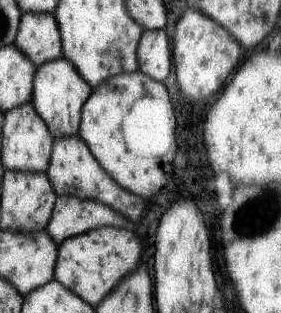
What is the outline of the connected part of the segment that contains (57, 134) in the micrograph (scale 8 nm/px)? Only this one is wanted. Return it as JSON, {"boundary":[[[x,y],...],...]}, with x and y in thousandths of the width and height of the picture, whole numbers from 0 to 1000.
{"boundary":[[[235,185],[178,192],[135,211],[125,249],[114,329],[132,351],[132,364],[160,383],[174,422],[189,428],[192,447],[203,441],[238,441],[281,428],[288,396],[292,345],[317,307],[324,307],[327,275],[317,275],[274,220]]]}

